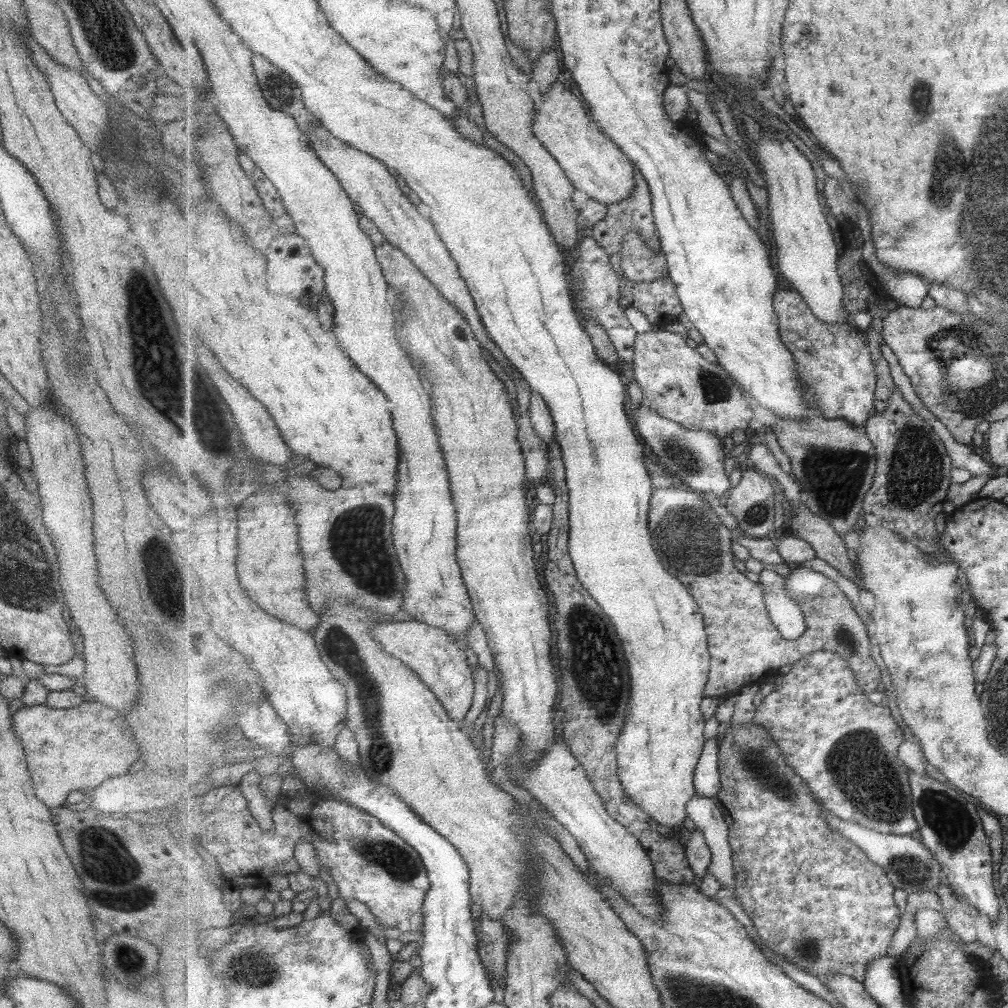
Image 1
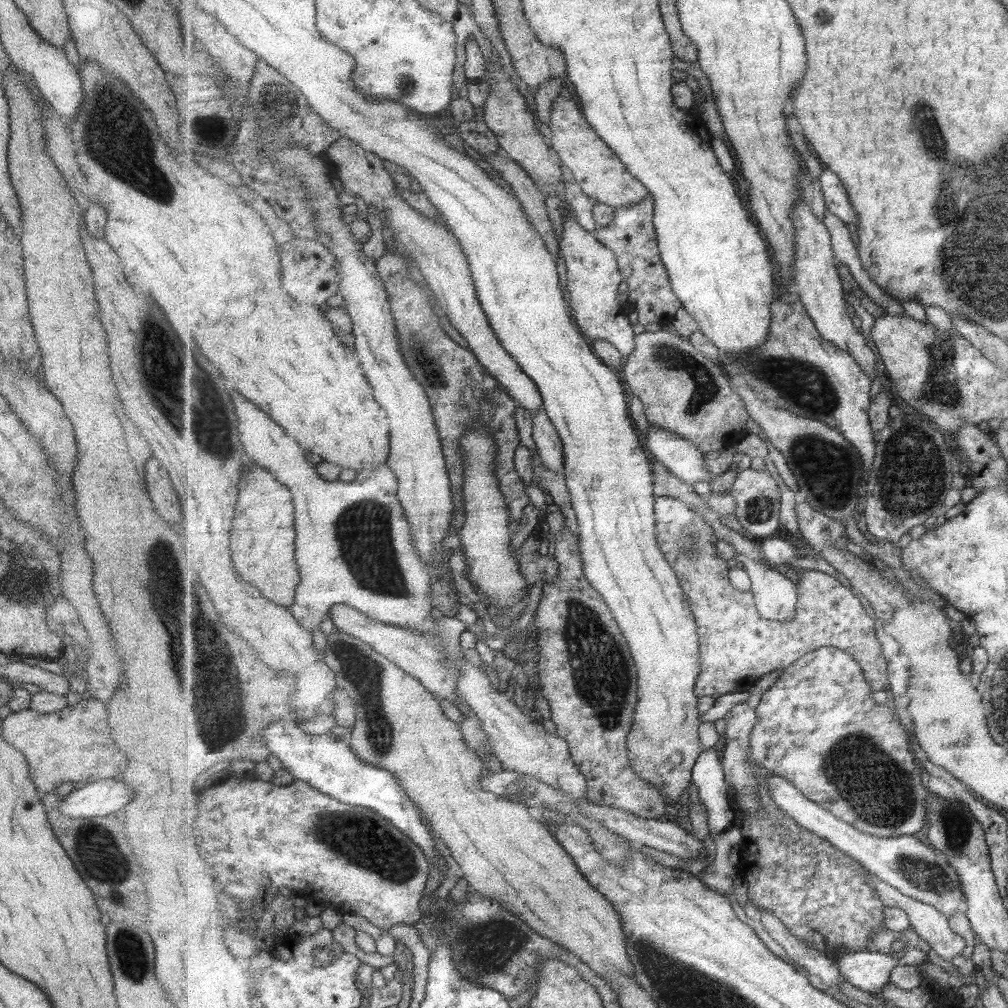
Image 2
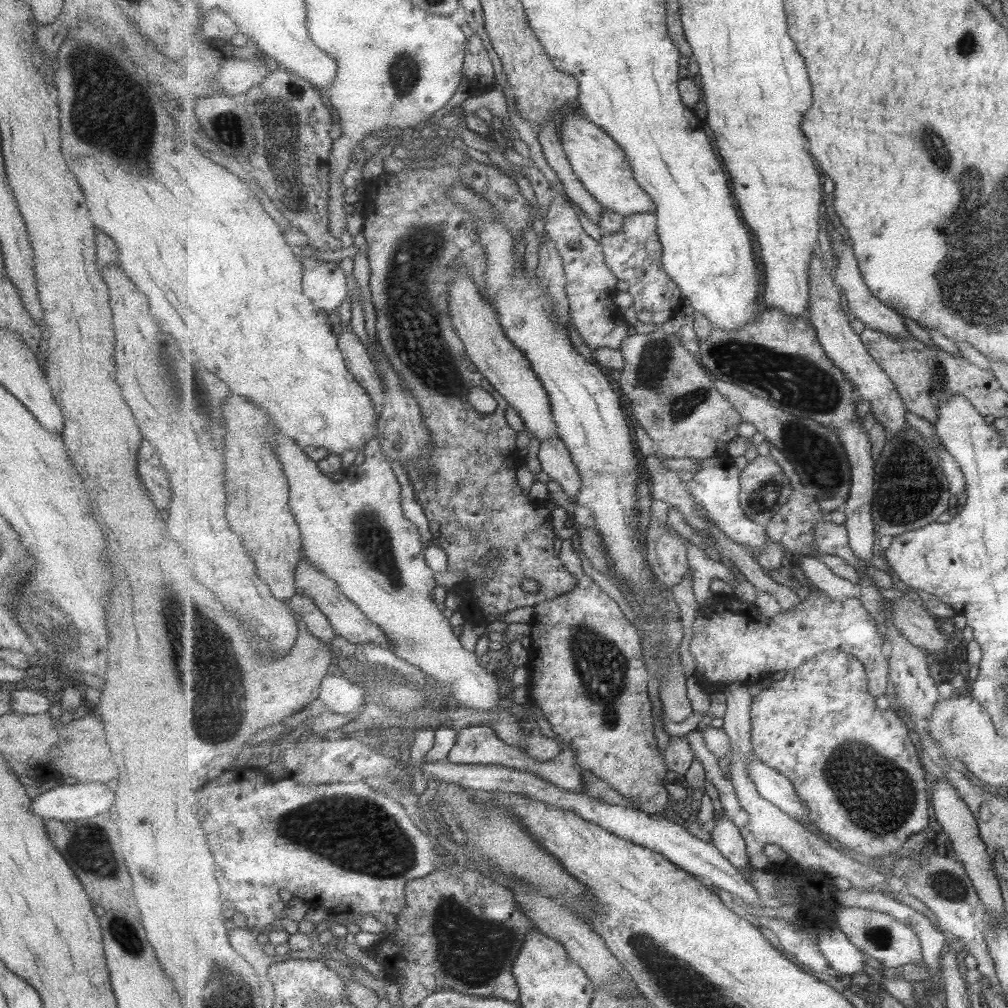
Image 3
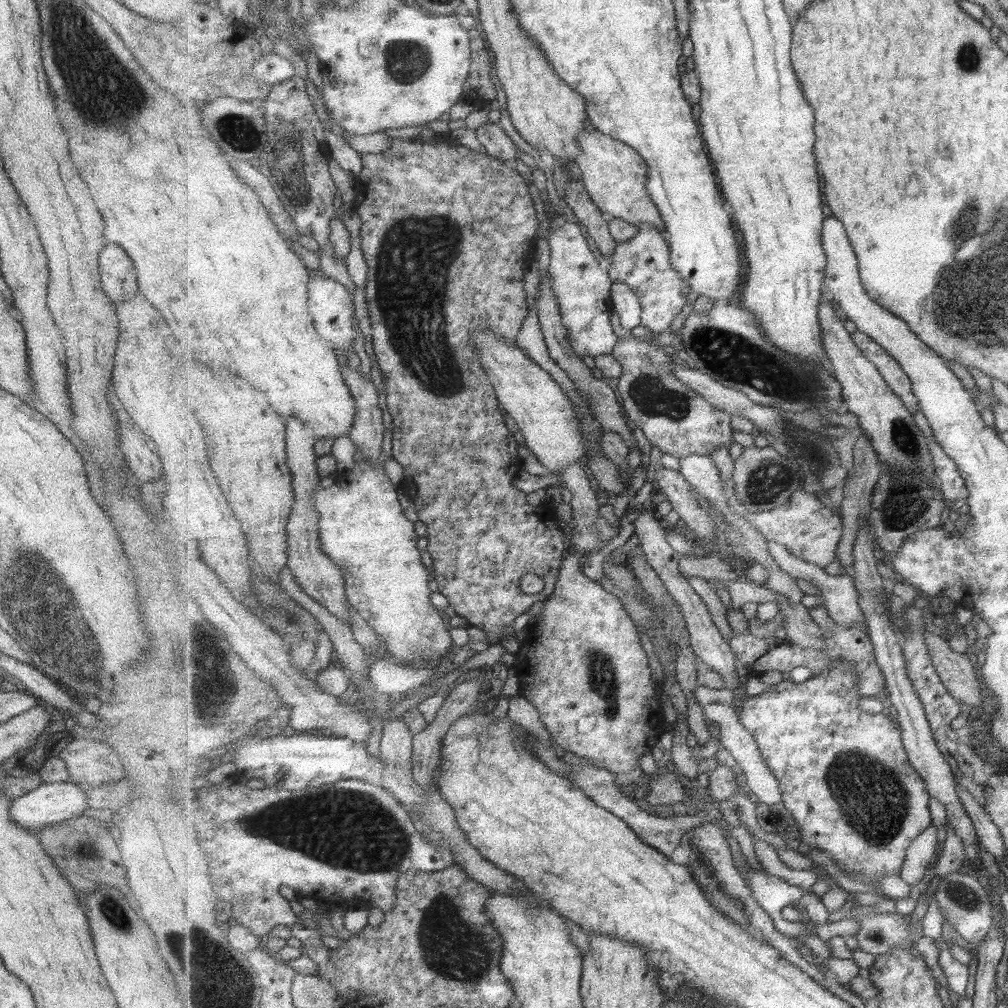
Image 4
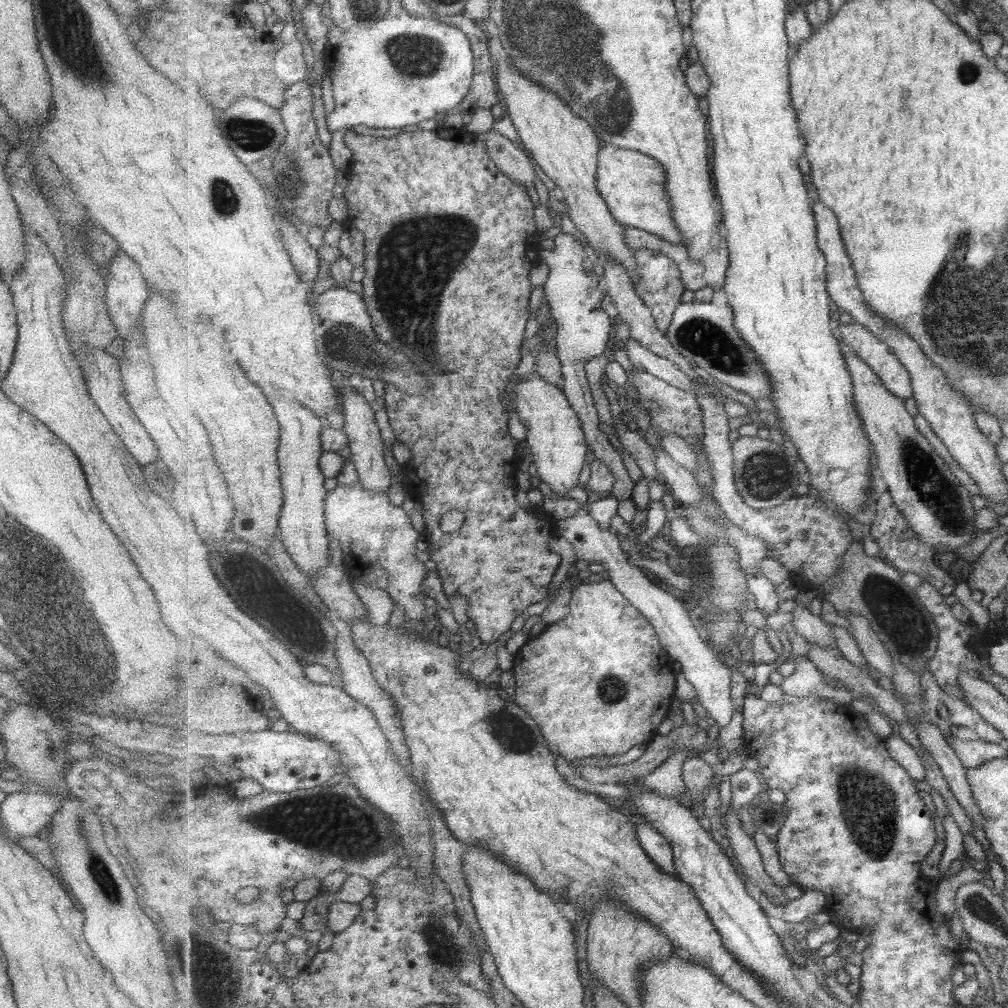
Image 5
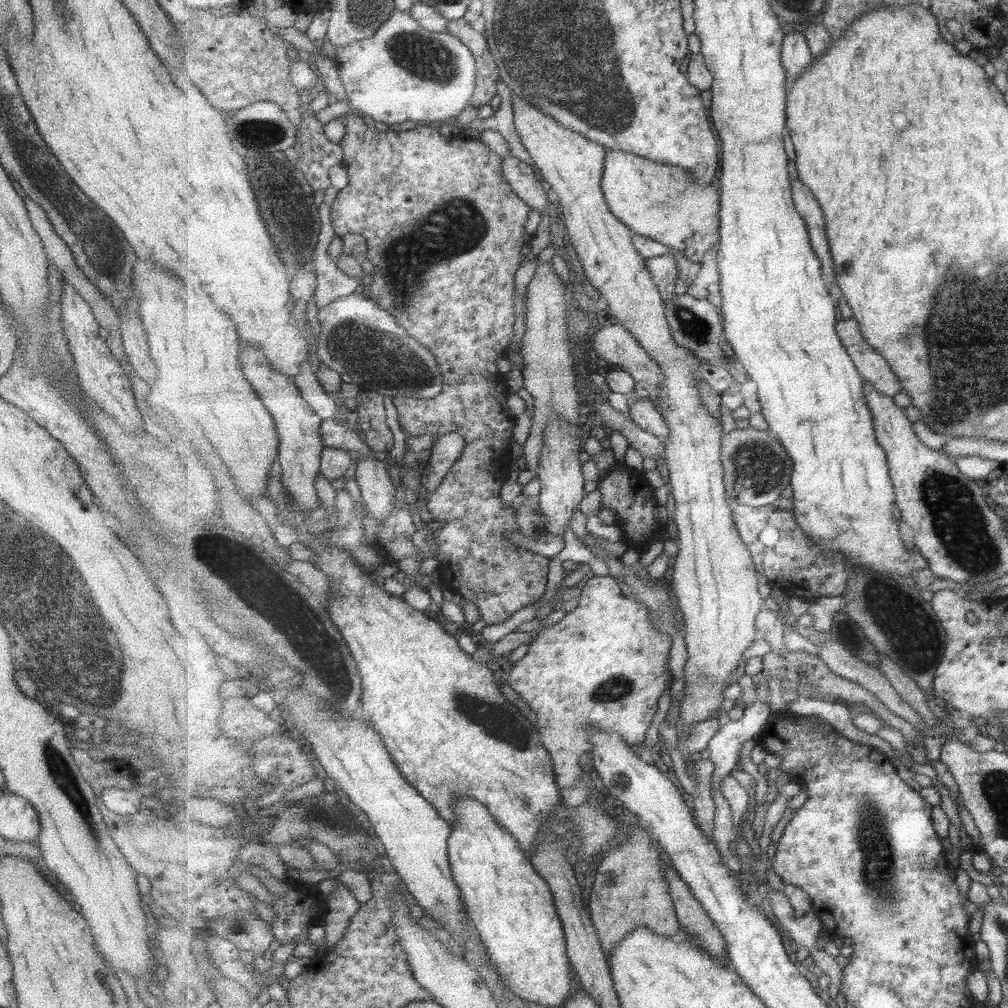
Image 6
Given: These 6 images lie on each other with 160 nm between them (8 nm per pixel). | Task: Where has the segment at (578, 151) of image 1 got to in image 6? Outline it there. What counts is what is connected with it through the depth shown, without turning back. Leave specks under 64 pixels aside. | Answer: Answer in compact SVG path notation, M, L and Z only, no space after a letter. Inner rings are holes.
M623 150L608 151L606 170L602 180L602 189L606 201L615 216L631 227L636 234L658 240L668 246L672 252L685 252L693 262L702 263L706 254L720 244L720 212L722 212L721 190L717 182L702 185L696 183L694 174L686 168L663 165L651 159L637 156Z

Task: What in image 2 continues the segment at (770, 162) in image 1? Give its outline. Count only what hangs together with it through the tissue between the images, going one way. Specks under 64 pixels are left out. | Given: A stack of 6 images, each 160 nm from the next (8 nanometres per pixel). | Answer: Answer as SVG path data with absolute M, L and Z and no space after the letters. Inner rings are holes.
M803 197L794 208L792 219L795 219L798 230L798 236L796 236L798 258L796 258L793 290L799 294L807 313L814 319L818 332L823 338L851 354L851 357L859 363L859 367L863 368L865 375L875 380L878 375L877 368L882 368L882 365L868 336L853 326L852 315L843 298L844 282L838 271L839 262L834 254L830 230L823 221L819 221L813 215L811 208L803 201Z

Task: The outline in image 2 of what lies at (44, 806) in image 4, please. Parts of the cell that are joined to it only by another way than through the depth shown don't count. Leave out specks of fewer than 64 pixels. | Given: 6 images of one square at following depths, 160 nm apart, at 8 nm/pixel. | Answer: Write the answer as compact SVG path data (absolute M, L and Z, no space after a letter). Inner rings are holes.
M97 780L63 797L57 810L68 818L119 816L117 810L125 808L129 800L131 790L123 782Z

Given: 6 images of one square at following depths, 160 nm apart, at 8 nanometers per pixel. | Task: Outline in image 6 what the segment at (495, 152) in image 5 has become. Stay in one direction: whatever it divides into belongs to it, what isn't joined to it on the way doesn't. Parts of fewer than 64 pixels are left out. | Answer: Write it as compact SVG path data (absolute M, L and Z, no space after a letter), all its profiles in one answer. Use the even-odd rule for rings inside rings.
M513 154L503 158L503 160L507 180L530 208L537 210L539 213L548 211L555 215L558 208L547 201L546 187L541 185L542 181L539 181L534 167Z

